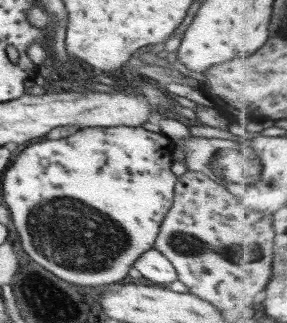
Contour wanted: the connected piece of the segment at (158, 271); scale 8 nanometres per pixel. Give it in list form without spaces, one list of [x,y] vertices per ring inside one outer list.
[[[153,248],[139,255],[132,266],[144,279],[154,282],[157,286],[168,286],[176,280],[176,272],[172,264]]]

